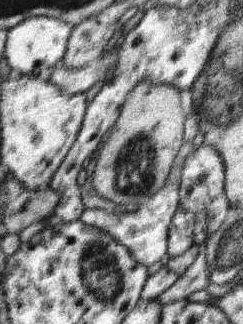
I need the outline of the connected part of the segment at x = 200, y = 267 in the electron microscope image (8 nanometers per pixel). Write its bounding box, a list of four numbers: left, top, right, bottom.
[156,244,209,304]

